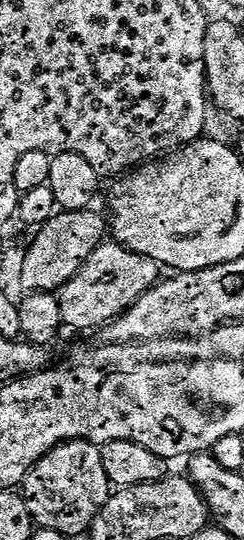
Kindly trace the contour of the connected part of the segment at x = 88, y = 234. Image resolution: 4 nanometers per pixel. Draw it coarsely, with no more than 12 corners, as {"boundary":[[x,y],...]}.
{"boundary":[[96,211],[53,214],[24,287],[63,288],[105,238]]}

